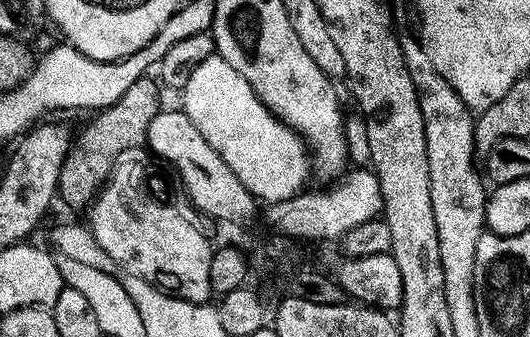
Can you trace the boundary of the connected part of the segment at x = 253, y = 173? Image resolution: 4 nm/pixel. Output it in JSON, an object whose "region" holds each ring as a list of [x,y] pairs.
{"region":[[[214,55],[206,59],[190,75],[190,79],[182,90],[184,96],[183,112],[202,131],[206,143],[218,151],[218,155],[238,175],[242,187],[246,187],[252,192],[252,196],[264,203],[275,203],[277,201],[289,201],[305,188],[304,180],[310,177],[309,151],[299,134],[295,130],[288,128],[278,118],[273,115],[256,97],[251,89],[250,83],[230,67],[219,55]]]}

